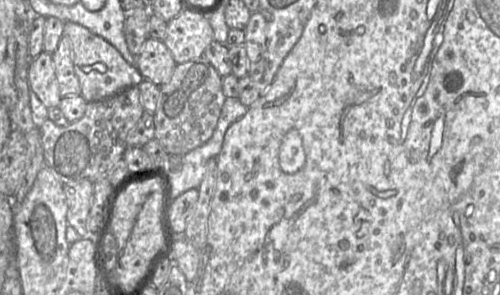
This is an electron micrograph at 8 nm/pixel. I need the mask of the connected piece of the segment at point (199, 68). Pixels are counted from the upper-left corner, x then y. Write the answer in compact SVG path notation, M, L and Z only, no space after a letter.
M198 58L177 64L171 79L159 86L158 107L153 113L155 138L171 157L181 157L212 137L226 100L222 78L207 59Z

